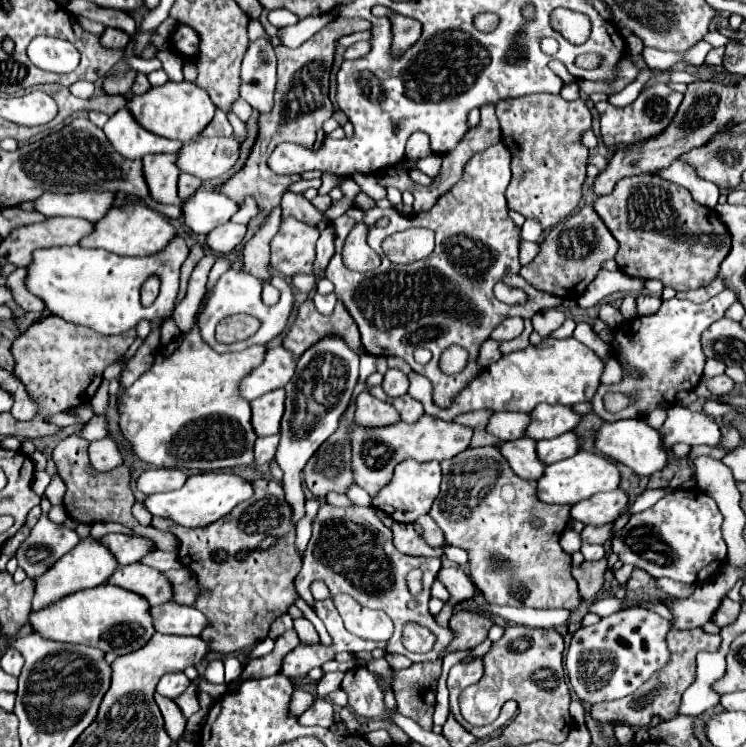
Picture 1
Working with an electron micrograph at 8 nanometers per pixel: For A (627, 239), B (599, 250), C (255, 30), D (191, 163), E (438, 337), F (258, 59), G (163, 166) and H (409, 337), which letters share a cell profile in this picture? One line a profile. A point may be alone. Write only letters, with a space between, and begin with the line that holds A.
A
B
C
D
E H
F
G

